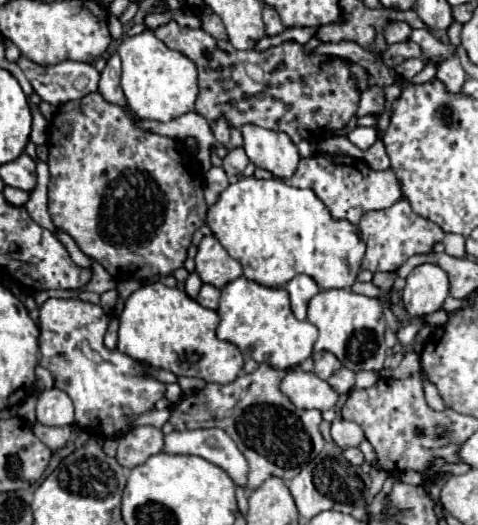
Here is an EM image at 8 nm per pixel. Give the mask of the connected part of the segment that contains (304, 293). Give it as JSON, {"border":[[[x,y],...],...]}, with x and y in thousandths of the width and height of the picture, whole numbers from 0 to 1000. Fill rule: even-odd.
{"border":[[[619,524],[615,531],[607,531],[598,539],[598,554],[607,558],[615,600],[623,608],[640,608],[644,577],[669,554],[669,547],[661,543],[661,535],[653,528],[644,528],[644,524]]]}

